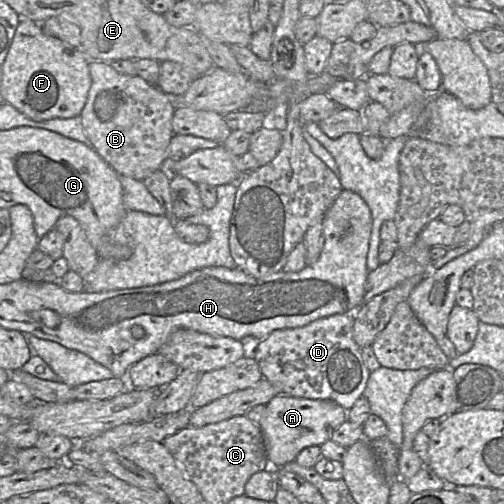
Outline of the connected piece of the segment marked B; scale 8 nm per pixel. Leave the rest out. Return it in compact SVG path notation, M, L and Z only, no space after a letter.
M90 61L89 72L91 87L80 117L83 130L94 150L115 170L124 175L142 181L153 172L167 166L167 148L174 135L172 117L176 104L170 96L156 86L149 84L138 75L122 75L110 63Z

